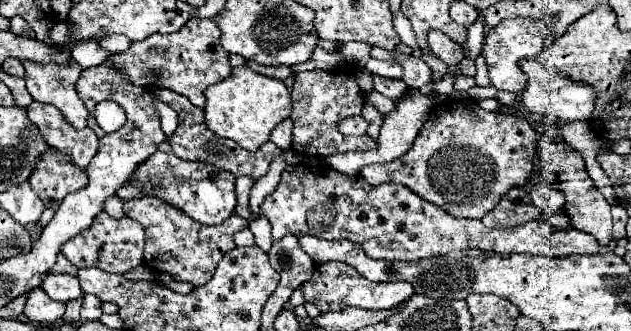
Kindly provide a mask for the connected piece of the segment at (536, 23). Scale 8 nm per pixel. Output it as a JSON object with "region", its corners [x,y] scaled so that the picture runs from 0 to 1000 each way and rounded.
{"region":[[[815,54],[815,60],[796,60],[786,85],[780,85],[767,121],[767,145],[764,145],[764,169],[770,181],[773,199],[773,230],[780,242],[780,254],[789,272],[805,272],[805,278],[827,278],[834,266],[834,230],[830,218],[824,218],[824,181],[830,175],[849,175],[859,145],[862,145],[862,121],[872,109],[868,79],[859,60],[846,60],[846,54]]]}

